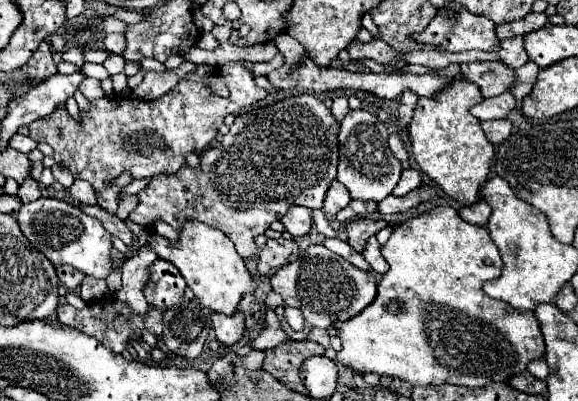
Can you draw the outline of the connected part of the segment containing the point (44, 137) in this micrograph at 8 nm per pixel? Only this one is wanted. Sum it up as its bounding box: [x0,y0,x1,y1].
[29,63,267,214]

